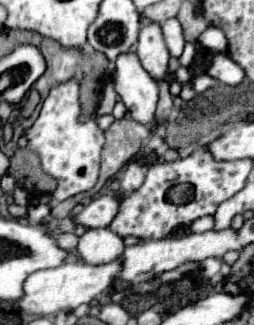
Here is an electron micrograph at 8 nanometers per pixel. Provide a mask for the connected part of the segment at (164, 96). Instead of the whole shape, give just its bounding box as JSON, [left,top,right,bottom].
[155,81,173,123]

